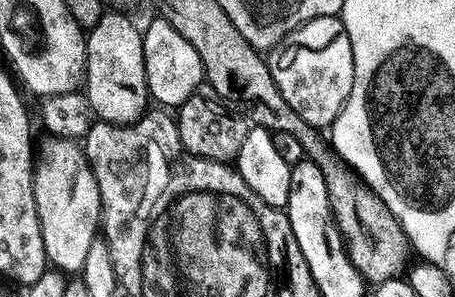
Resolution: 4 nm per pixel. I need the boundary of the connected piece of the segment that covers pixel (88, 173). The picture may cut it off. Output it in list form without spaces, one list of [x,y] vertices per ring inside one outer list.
[[[64,140],[49,142],[44,166],[39,165],[34,172],[34,204],[49,263],[56,270],[70,276],[75,270],[76,273],[83,271],[86,252],[90,252],[90,244],[97,241],[100,226],[100,189],[96,183],[96,170],[88,167],[91,165],[85,161],[75,145]]]

